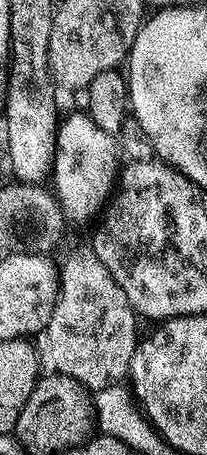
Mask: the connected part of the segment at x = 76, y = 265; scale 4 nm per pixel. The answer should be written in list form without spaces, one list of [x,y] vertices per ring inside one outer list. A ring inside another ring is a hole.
[[[94,251],[75,253],[59,269],[59,297],[53,307],[53,315],[45,330],[47,349],[51,352],[51,361],[56,370],[73,379],[77,379],[89,391],[104,389],[107,385],[122,382],[128,376],[131,357],[135,354],[137,336],[135,337],[135,308],[125,299],[125,291],[117,287],[113,275],[97,259]]]

